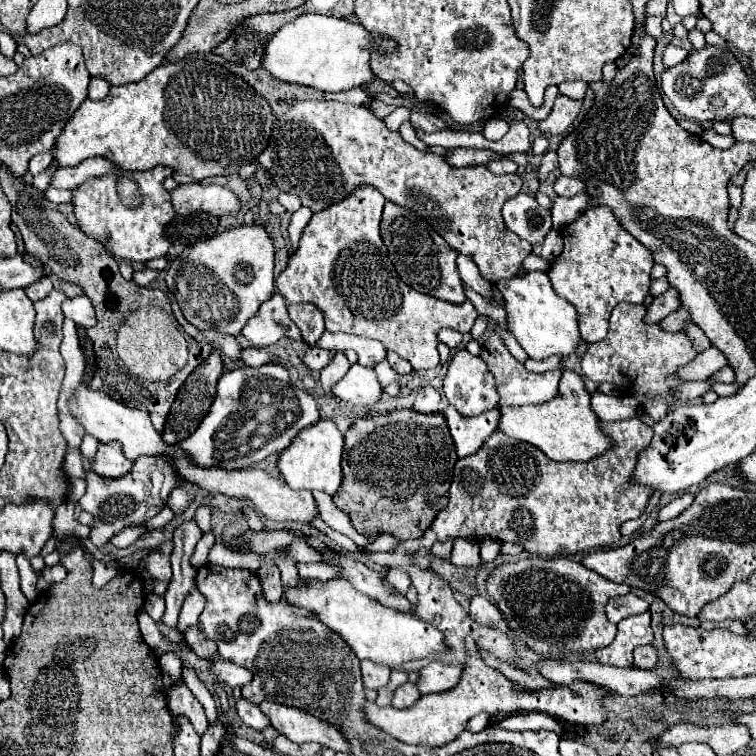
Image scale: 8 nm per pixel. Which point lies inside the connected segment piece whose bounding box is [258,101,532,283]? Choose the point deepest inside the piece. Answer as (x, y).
(320, 151)

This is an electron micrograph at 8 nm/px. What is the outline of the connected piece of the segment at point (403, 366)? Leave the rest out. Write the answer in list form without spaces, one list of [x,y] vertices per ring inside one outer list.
[[[388,351],[388,355],[386,355],[386,359],[388,359],[388,363],[392,365],[392,369],[394,369],[394,371],[398,371],[398,373],[410,373],[410,371],[412,371],[412,367],[410,367],[410,363],[408,363],[406,359],[402,359],[400,355],[396,355],[396,353],[392,353],[392,351]]]

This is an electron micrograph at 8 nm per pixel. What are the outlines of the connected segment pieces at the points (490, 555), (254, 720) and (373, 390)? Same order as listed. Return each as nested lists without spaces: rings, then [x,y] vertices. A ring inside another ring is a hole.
[[[484,539],[480,543],[480,559],[482,561],[494,561],[498,557],[498,541],[496,539]]]
[[[238,699],[238,715],[248,727],[256,731],[264,731],[270,727],[270,719],[260,711],[260,707],[248,703],[246,699]]]
[[[356,363],[350,367],[346,377],[332,387],[332,393],[356,407],[372,407],[380,401],[382,387],[372,367]]]

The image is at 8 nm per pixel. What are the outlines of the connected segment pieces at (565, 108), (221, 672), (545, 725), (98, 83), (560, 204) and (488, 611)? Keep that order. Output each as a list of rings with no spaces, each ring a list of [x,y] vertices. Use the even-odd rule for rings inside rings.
[[[558,95],[550,115],[544,121],[538,121],[538,131],[542,135],[562,135],[578,117],[578,113],[582,111],[582,105],[584,105],[582,99],[576,101],[576,99]]]
[[[216,659],[214,667],[212,667],[212,673],[214,673],[214,677],[216,677],[218,681],[230,685],[232,689],[234,689],[234,687],[244,687],[244,685],[248,685],[248,683],[252,681],[252,673],[250,673],[250,671],[246,671],[246,669],[240,667],[240,665],[228,663],[228,661],[224,661],[224,659]]]
[[[521,712],[512,717],[506,717],[498,723],[500,727],[506,729],[519,729],[519,730],[548,730],[554,731],[560,738],[564,737],[564,728],[552,716],[540,712]]]
[[[92,77],[90,85],[88,85],[88,99],[100,101],[100,99],[104,99],[108,95],[108,89],[110,89],[110,85],[106,81]]]
[[[580,193],[576,197],[564,199],[564,197],[556,197],[554,207],[552,207],[552,219],[554,219],[554,229],[562,231],[562,227],[566,227],[568,223],[572,223],[578,215],[582,215],[584,211],[590,209],[590,197],[586,197],[586,193]]]
[[[472,597],[470,599],[470,617],[478,623],[478,625],[486,625],[486,627],[496,627],[500,631],[506,631],[506,621],[502,617],[502,613],[498,611],[498,607],[494,603],[490,603],[486,597]]]

